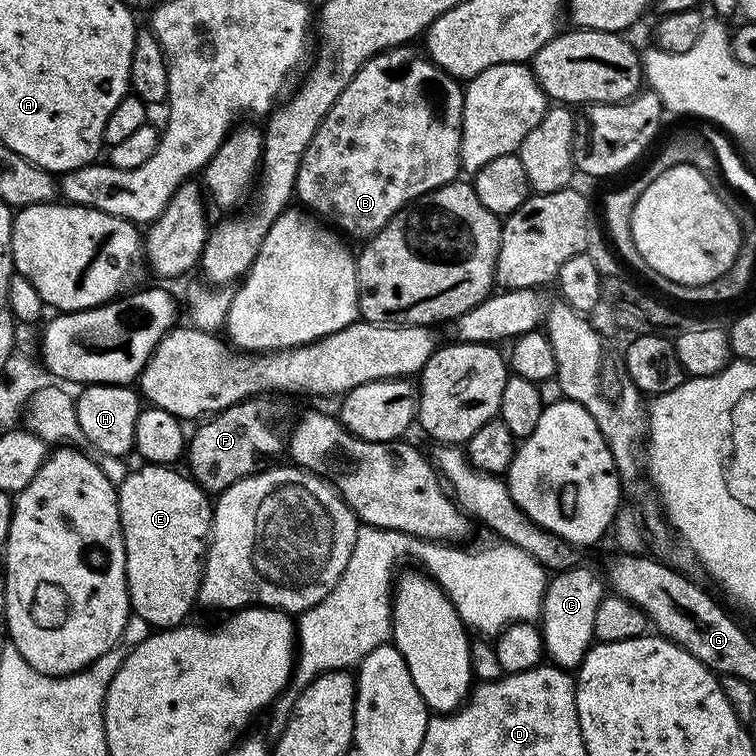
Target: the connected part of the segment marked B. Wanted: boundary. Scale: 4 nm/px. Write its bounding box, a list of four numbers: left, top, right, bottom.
[295,46,464,242]

